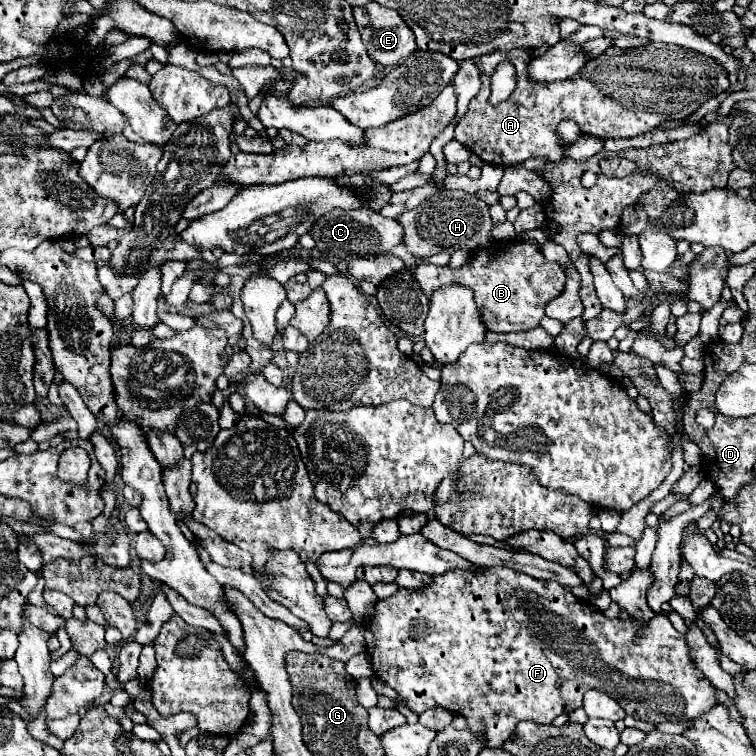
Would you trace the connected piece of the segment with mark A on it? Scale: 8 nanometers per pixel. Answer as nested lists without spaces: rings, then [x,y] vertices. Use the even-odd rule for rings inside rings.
[[[648,43],[634,49],[608,47],[570,79],[548,85],[528,83],[528,61],[530,55],[526,49],[494,51],[476,59],[482,71],[482,87],[470,101],[454,137],[484,163],[512,167],[530,157],[558,161],[564,153],[564,143],[556,137],[556,125],[564,119],[574,119],[584,133],[602,139],[632,137],[666,121],[680,121],[692,115],[704,101],[730,89],[728,73],[712,57],[668,43]],[[504,61],[516,67],[516,89],[506,101],[492,105],[488,101],[490,77]]]

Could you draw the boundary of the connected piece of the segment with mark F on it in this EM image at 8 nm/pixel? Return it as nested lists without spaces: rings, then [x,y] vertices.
[[[480,567],[480,571],[446,571],[444,575],[434,575],[432,585],[422,587],[420,591],[404,591],[398,589],[394,595],[388,599],[382,599],[376,603],[372,619],[364,623],[364,641],[366,641],[366,653],[370,655],[374,675],[384,681],[388,687],[398,691],[398,695],[406,701],[406,707],[414,711],[416,715],[424,713],[430,707],[444,707],[452,713],[464,715],[468,719],[468,727],[476,735],[486,737],[486,747],[502,747],[502,743],[514,733],[516,725],[520,721],[534,721],[534,723],[552,723],[558,715],[562,713],[572,713],[574,709],[582,707],[582,697],[588,689],[598,689],[610,695],[612,699],[618,701],[618,705],[632,715],[634,719],[642,721],[652,721],[652,723],[664,723],[664,721],[680,721],[686,723],[690,719],[700,717],[706,713],[716,701],[714,697],[714,687],[712,683],[690,663],[688,657],[688,645],[684,641],[684,635],[678,633],[670,619],[664,613],[656,613],[652,619],[646,623],[640,623],[632,617],[606,617],[600,613],[596,607],[590,607],[576,599],[568,589],[564,589],[556,581],[538,581],[532,579],[530,575],[524,575],[520,571],[512,571],[508,567]]]

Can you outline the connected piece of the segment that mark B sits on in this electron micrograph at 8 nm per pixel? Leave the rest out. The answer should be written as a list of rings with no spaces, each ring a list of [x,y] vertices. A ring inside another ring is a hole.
[[[494,241],[490,247],[474,251],[472,259],[462,267],[452,269],[450,265],[438,267],[432,263],[420,263],[416,267],[416,279],[420,289],[430,297],[436,289],[446,283],[464,283],[474,289],[474,301],[482,313],[482,319],[490,331],[510,333],[528,331],[540,325],[548,301],[564,291],[566,277],[558,263],[548,261],[540,247],[528,241]]]

